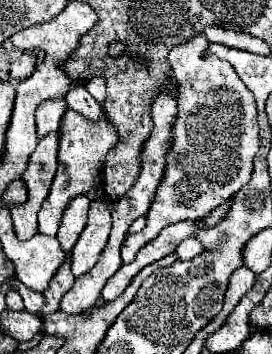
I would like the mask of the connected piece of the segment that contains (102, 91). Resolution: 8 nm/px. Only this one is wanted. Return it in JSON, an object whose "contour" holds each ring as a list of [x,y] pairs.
{"contour":[[[104,76],[92,78],[92,80],[86,84],[86,90],[88,90],[88,92],[92,94],[92,98],[98,102],[100,112],[104,112],[104,102],[106,102],[106,78],[104,78]]]}

